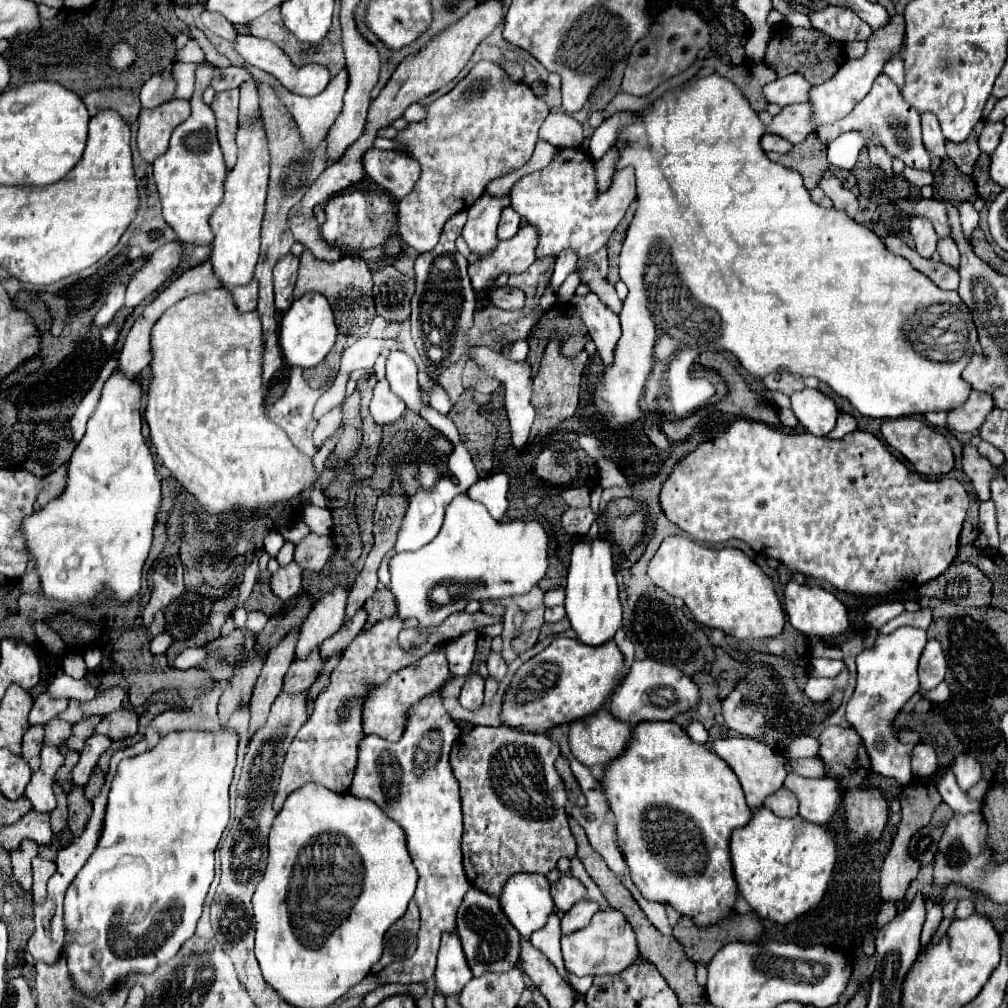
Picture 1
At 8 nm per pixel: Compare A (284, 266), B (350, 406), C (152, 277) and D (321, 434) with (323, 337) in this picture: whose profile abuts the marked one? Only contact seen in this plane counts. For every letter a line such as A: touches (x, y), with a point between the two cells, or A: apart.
A: touches (289, 307)
B: apart
C: apart
D: apart

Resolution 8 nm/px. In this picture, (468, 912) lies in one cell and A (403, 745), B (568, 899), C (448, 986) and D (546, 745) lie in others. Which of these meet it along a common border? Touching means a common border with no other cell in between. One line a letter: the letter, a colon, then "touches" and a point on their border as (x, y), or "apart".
A: touches (459, 907)
B: apart
C: touches (464, 952)
D: touches (485, 892)

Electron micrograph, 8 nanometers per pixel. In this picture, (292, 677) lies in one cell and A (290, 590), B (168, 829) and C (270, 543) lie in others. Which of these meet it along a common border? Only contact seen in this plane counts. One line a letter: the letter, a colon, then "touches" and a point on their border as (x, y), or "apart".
A: apart
B: apart
C: apart

